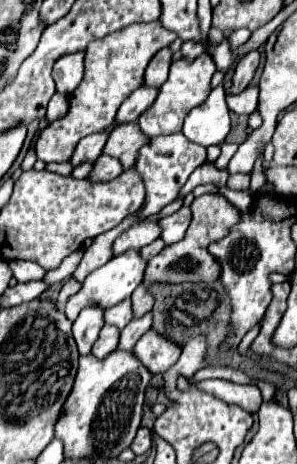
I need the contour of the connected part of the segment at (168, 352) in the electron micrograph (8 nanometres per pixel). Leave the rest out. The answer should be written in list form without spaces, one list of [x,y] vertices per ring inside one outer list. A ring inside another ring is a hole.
[[[149,330],[139,338],[131,352],[151,374],[163,374],[177,362],[181,346],[167,342],[167,338],[161,338],[155,330]]]

